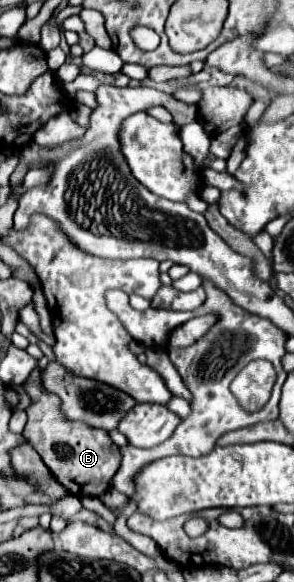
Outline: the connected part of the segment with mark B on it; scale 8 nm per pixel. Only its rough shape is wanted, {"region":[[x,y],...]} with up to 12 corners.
{"region":[[34,369],[23,435],[79,497],[109,489],[121,453],[71,421]]}

